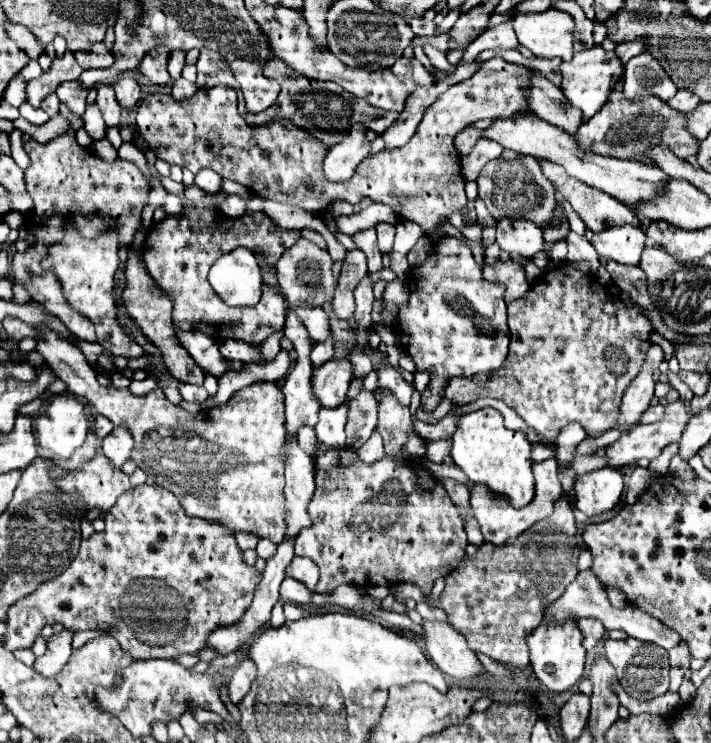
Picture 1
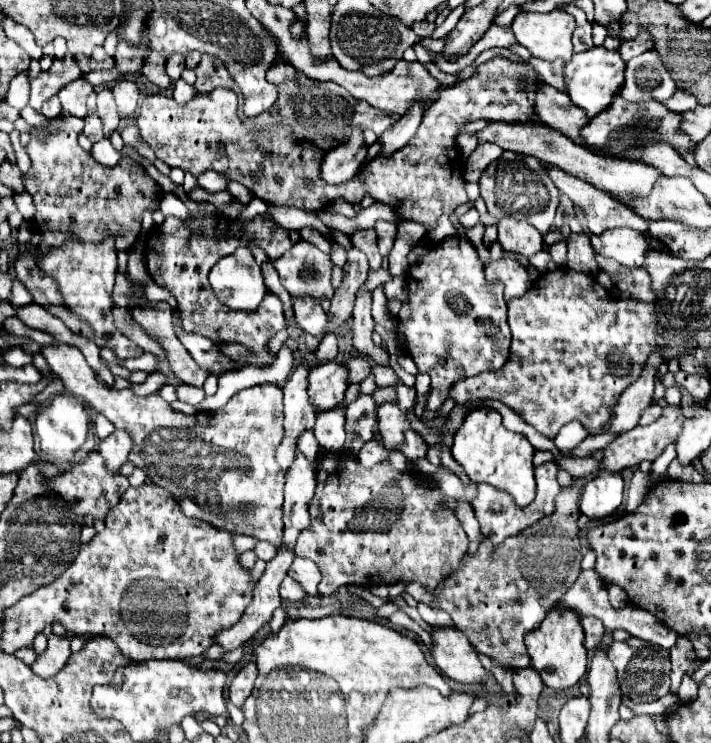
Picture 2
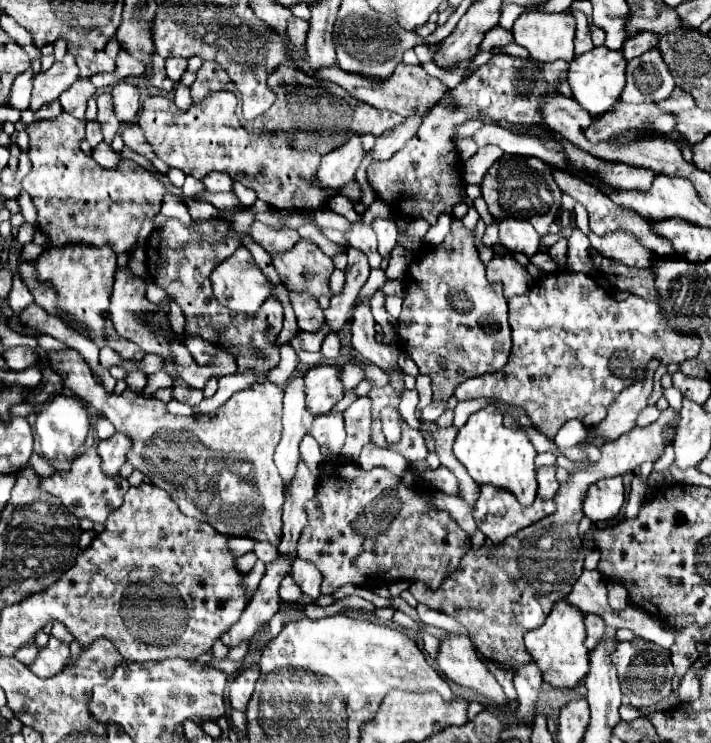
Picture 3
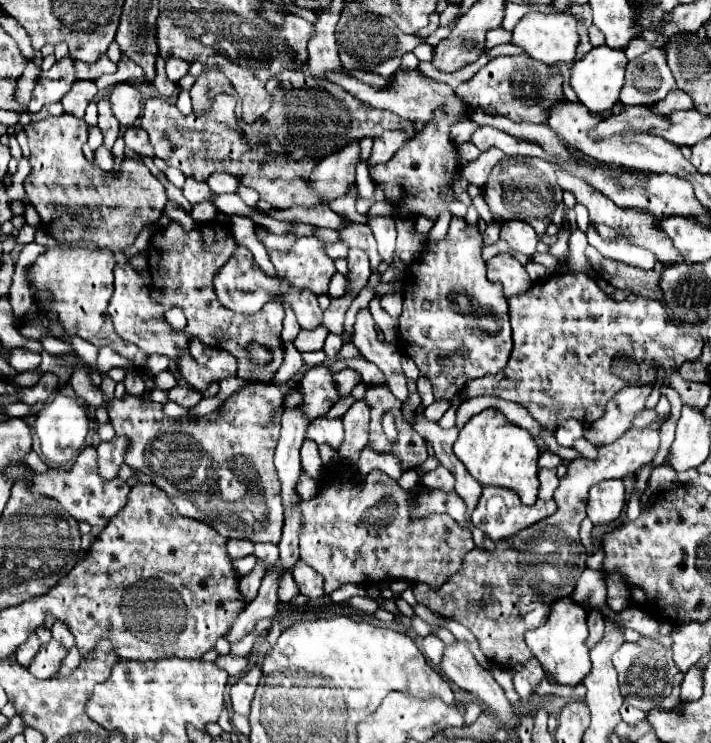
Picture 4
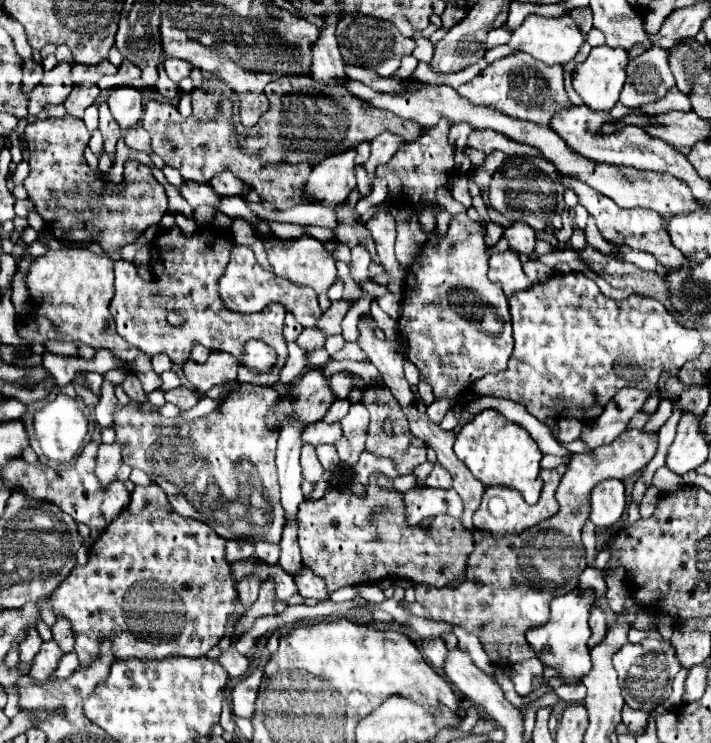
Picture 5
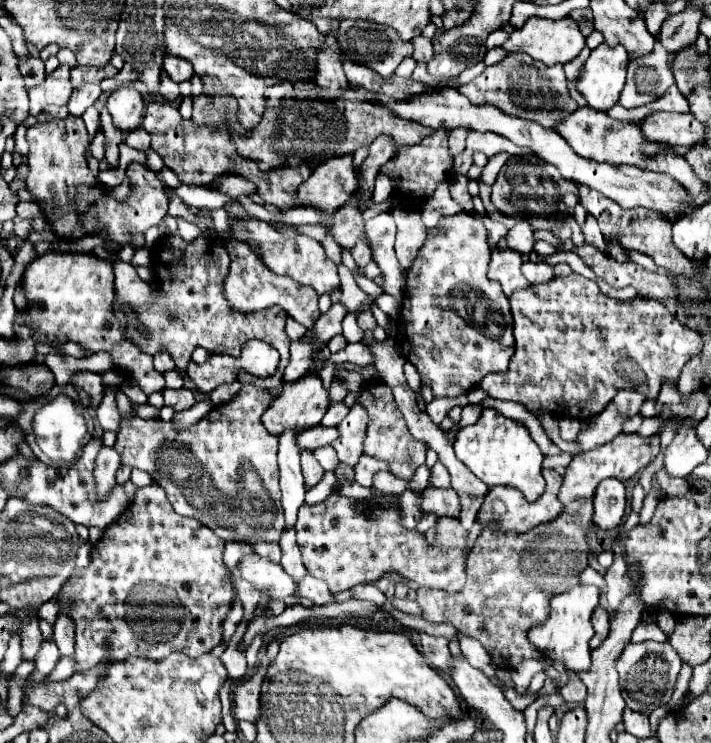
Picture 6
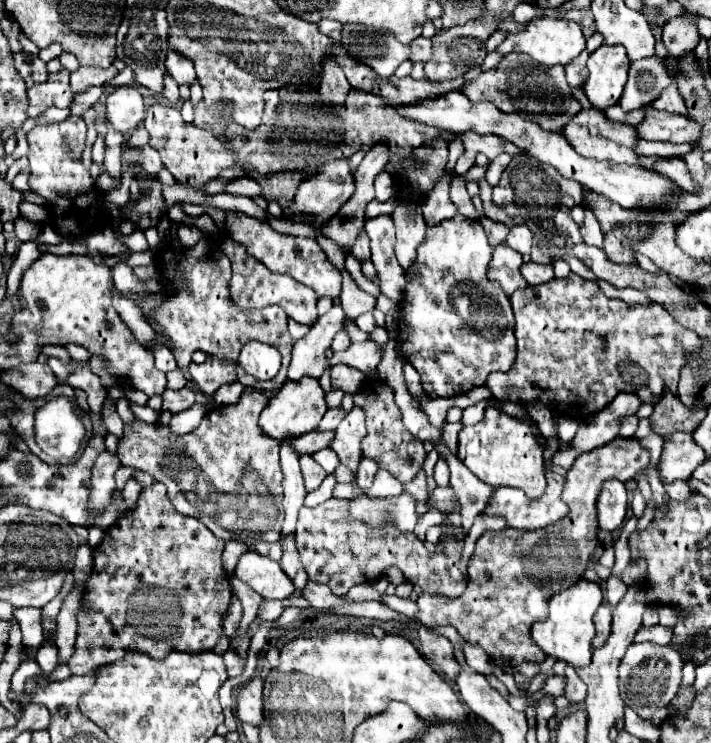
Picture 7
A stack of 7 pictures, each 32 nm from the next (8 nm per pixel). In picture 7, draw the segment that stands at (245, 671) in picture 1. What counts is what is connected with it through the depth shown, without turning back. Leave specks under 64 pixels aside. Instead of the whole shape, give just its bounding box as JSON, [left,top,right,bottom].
[236,676,264,726]

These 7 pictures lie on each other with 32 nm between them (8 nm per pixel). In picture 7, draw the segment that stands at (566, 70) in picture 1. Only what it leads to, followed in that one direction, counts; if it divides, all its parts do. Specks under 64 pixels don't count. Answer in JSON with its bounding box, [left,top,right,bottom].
[582,44,630,110]

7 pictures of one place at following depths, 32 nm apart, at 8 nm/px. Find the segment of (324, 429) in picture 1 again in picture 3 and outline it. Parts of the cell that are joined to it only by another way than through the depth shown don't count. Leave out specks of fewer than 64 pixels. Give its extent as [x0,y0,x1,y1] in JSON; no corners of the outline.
[310,412,346,454]

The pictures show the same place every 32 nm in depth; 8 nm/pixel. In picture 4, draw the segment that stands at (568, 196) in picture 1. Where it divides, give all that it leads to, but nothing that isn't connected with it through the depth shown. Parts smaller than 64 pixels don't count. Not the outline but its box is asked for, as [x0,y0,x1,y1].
[558,170,684,264]

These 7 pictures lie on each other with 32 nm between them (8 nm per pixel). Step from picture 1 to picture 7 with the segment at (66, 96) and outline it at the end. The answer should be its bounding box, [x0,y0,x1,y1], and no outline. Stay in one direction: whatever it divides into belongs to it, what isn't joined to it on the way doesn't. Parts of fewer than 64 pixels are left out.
[70,86,102,116]

